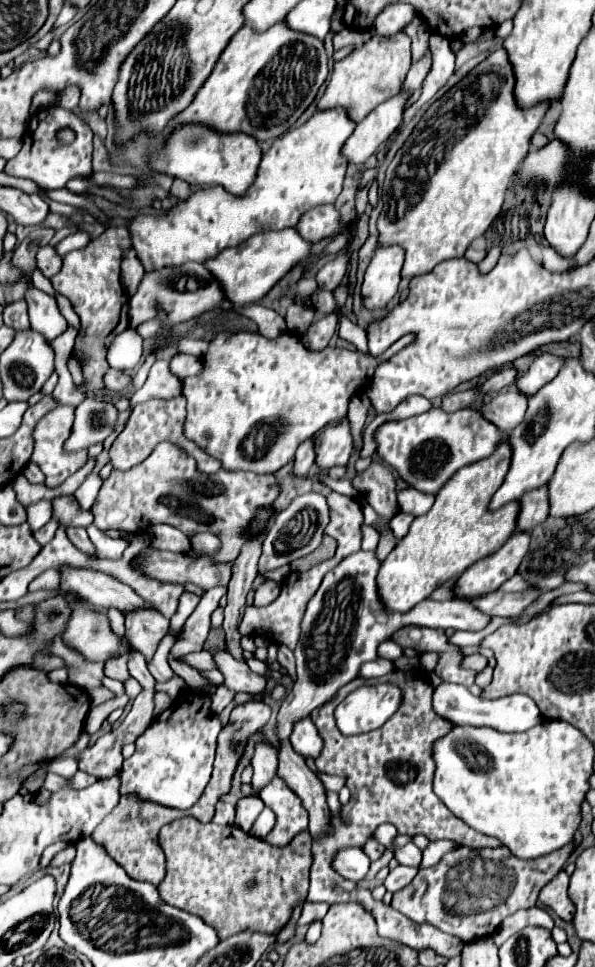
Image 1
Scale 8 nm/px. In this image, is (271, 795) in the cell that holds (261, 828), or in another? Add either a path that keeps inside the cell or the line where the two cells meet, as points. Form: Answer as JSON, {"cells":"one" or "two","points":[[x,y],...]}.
{"cells":"two","points":[[266,807],[273,810],[276,814],[275,827],[269,832],[266,839]]}

